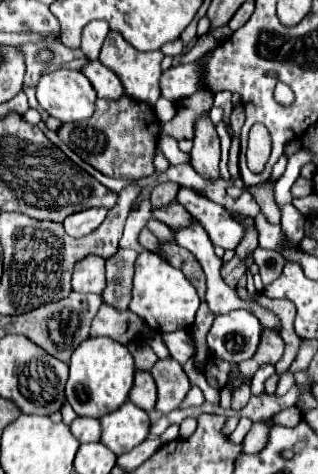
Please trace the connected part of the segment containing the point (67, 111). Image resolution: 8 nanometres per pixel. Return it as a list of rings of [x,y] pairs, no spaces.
[[[58,69],[42,75],[36,97],[48,115],[62,123],[74,123],[94,115],[98,95],[88,77],[80,71]]]

